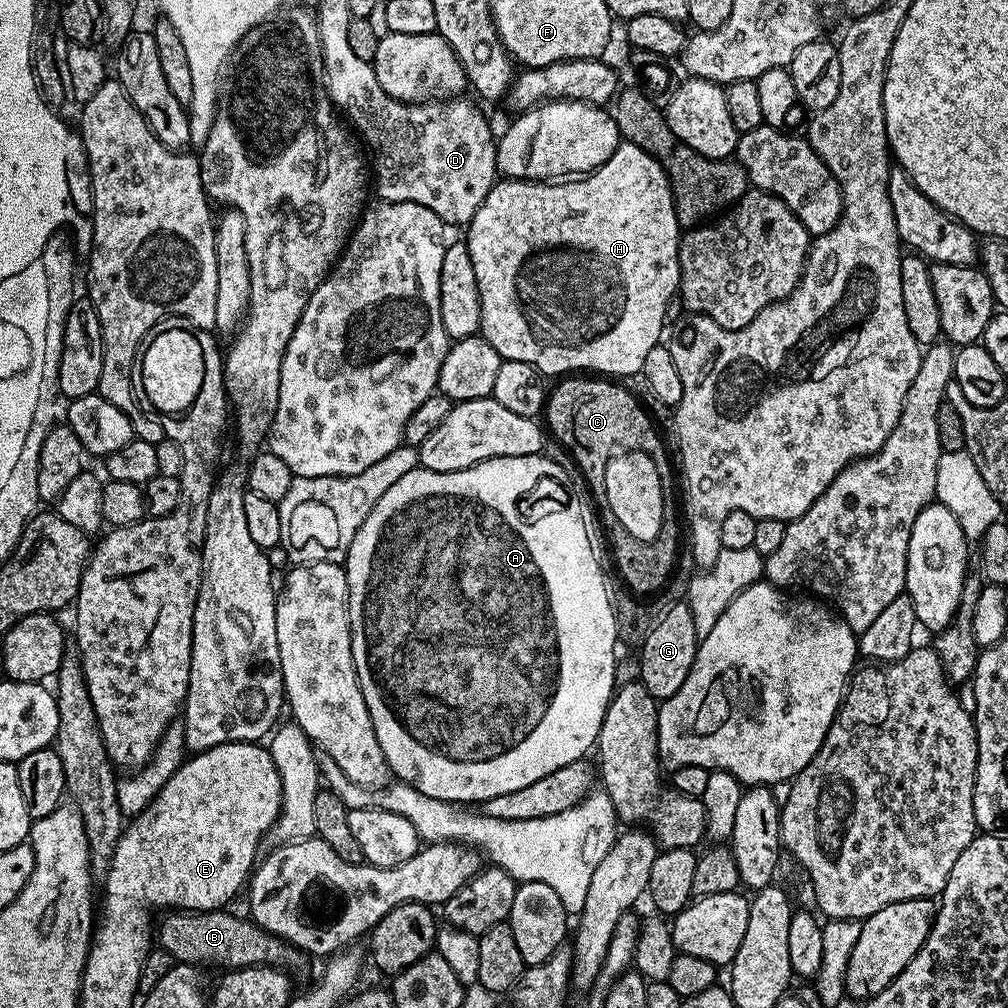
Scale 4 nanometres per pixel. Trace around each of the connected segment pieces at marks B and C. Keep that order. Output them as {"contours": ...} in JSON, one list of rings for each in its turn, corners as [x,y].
{"contours":[[[[225,909],[210,912],[187,913],[176,910],[167,916],[156,928],[156,940],[179,963],[197,965],[202,962],[222,964],[232,970],[257,966],[279,966],[293,970],[300,964],[301,953],[285,940],[271,936],[264,928],[258,927],[251,919],[239,920]]],[[[568,376],[561,379],[552,392],[547,395],[544,411],[549,431],[568,450],[576,462],[583,478],[592,490],[600,505],[607,505],[605,492],[606,466],[615,449],[621,451],[645,452],[658,467],[659,481],[663,492],[663,522],[653,540],[639,540],[630,535],[614,518],[610,511],[601,511],[600,520],[608,527],[608,536],[612,539],[612,556],[616,559],[616,568],[633,593],[656,594],[668,582],[676,566],[676,556],[680,551],[682,528],[678,526],[680,518],[678,506],[673,502],[672,466],[666,448],[649,416],[639,400],[622,385],[623,383],[598,376]]]]}

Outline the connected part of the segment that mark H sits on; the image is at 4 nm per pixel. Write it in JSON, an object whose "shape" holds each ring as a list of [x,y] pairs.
{"shape":[[[622,142],[614,150],[614,154],[605,164],[598,166],[596,171],[581,175],[579,178],[568,178],[563,182],[545,182],[543,180],[509,180],[507,178],[497,179],[492,185],[490,194],[486,194],[486,198],[482,202],[482,206],[478,206],[478,210],[474,214],[474,218],[466,225],[466,243],[470,250],[470,262],[474,262],[474,278],[478,278],[478,298],[480,299],[480,331],[479,335],[484,337],[486,342],[490,342],[490,346],[494,346],[494,350],[498,350],[501,361],[513,360],[514,362],[526,362],[533,364],[536,371],[545,377],[556,376],[563,377],[565,374],[576,374],[583,370],[588,374],[603,374],[608,378],[624,378],[620,376],[632,376],[643,373],[644,363],[646,362],[646,354],[650,354],[650,350],[654,350],[654,346],[661,343],[662,336],[660,331],[664,328],[664,315],[668,312],[668,303],[674,300],[680,286],[680,263],[678,262],[678,250],[680,249],[680,238],[682,235],[682,226],[676,217],[676,207],[674,206],[674,198],[672,197],[672,183],[668,181],[666,170],[657,160],[651,156],[646,150],[642,150],[633,144]]]}

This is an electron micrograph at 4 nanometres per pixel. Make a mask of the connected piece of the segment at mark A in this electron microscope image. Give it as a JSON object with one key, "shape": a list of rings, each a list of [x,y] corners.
{"shape":[[[547,455],[538,456],[503,456],[490,458],[480,464],[463,468],[457,472],[435,472],[429,468],[417,467],[410,470],[410,474],[398,478],[382,498],[370,510],[366,522],[354,534],[354,542],[348,551],[346,571],[348,574],[348,613],[350,614],[350,638],[352,639],[352,653],[354,666],[358,674],[358,682],[362,686],[362,698],[366,698],[366,710],[370,710],[370,722],[374,722],[374,734],[378,734],[378,746],[382,746],[382,754],[388,763],[389,773],[397,781],[411,784],[418,791],[430,798],[444,801],[459,802],[468,806],[471,800],[483,801],[489,796],[510,794],[510,790],[522,790],[522,786],[530,786],[530,782],[538,782],[538,778],[546,778],[546,774],[554,774],[558,766],[566,766],[575,760],[583,760],[593,751],[600,727],[608,704],[612,701],[612,693],[617,687],[615,670],[618,663],[616,656],[616,622],[612,609],[612,598],[609,585],[604,585],[604,572],[600,569],[600,560],[592,549],[592,540],[588,537],[588,520],[584,517],[584,504],[580,501],[580,492],[572,481],[572,476],[556,460],[547,460]]]}

